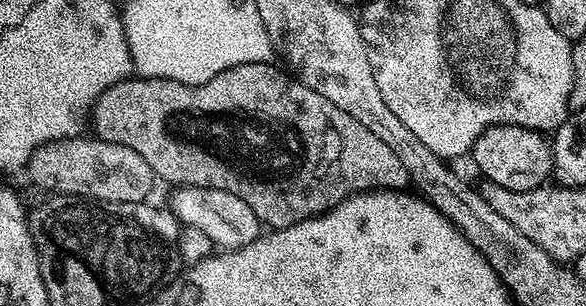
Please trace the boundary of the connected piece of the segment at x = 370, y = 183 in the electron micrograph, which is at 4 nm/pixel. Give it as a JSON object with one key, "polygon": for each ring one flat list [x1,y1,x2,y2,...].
{"polygon":[[243,63,234,65,214,77,210,81,190,85,189,83,179,83,173,79,150,79,147,77,129,77,123,79,121,83,116,83,110,89,106,89,91,104,92,111,92,131,95,138,102,141,110,141,118,145,126,145,126,149,134,149,150,165,153,176,157,180,166,179,171,185,185,185,188,187,213,187,222,189,226,193,234,193,234,197,242,197,250,209,260,219,261,224,268,229,279,229,289,227,295,223,302,222,303,219,310,219,313,215,322,215,326,211,331,211,347,199,349,195,355,195,361,191,371,191,373,189,404,189,409,186,410,180,406,169,402,169,402,161,398,161,398,156,394,154,394,149,386,145,386,141,381,141,375,133,370,133,362,121,354,121,346,109,334,105,334,101,326,101,322,93,314,93,305,83,293,77,287,70,275,71,272,63]]}

